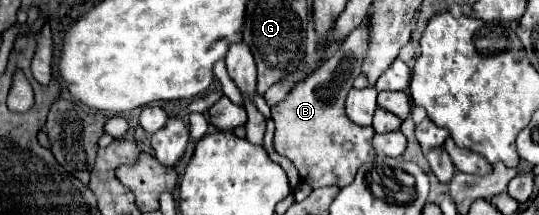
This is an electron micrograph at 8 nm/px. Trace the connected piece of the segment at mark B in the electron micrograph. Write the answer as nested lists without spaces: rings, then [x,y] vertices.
[[[369,25],[357,27],[339,45],[339,49],[323,61],[317,71],[313,71],[303,83],[299,83],[285,101],[271,109],[275,121],[273,147],[279,155],[287,157],[297,167],[301,181],[307,183],[311,189],[331,185],[345,187],[353,181],[359,165],[375,159],[375,151],[371,145],[371,139],[375,135],[373,127],[355,125],[345,115],[345,97],[353,87],[355,77],[361,73],[369,41]]]

